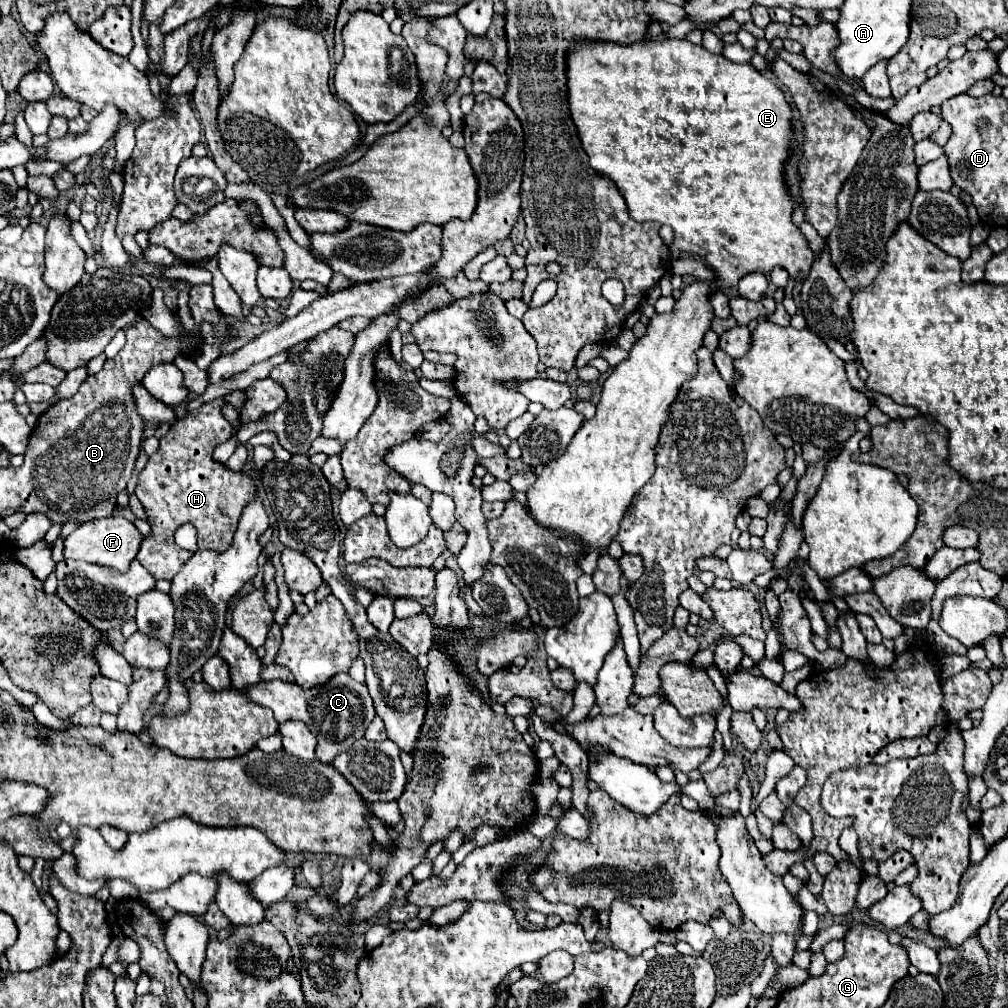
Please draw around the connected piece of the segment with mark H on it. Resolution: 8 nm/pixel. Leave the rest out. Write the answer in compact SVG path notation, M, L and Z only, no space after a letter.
M235 390L219 400L205 402L197 412L189 412L177 420L159 440L159 450L149 458L147 466L139 474L135 494L145 508L151 536L143 538L137 560L155 580L171 580L193 556L193 552L179 548L173 540L173 534L181 524L189 522L197 528L197 546L201 550L211 548L223 552L233 544L241 510L247 506L249 498L253 498L253 480L249 476L235 474L211 458L213 448L231 436L231 424L221 414L223 402L231 402L241 410L245 394Z

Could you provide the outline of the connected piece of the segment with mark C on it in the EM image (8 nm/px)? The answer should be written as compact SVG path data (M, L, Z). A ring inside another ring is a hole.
M337 674L329 682L315 688L301 688L297 684L271 680L259 682L257 686L249 686L243 694L259 706L267 706L273 710L277 722L287 720L303 720L311 732L317 736L317 758L325 764L331 764L333 758L353 746L355 740L363 738L367 726L375 718L375 708L365 684L357 684L349 674Z

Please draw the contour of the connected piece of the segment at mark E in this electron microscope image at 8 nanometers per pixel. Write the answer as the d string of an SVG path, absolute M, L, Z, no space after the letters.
M677 38L647 40L647 42L637 42L633 46L617 46L611 42L577 42L577 46L569 50L569 60L565 68L567 68L567 86L569 86L569 112L573 124L577 126L581 146L589 156L589 166L597 174L613 180L613 184L625 198L629 214L635 222L657 220L659 224L669 224L673 228L673 243L670 248L672 259L678 255L678 250L701 256L711 266L715 278L719 278L723 286L735 286L739 278L749 272L767 274L775 266L787 268L791 276L795 276L799 282L805 282L813 264L813 252L809 250L805 236L791 222L793 200L783 180L783 164L795 140L791 132L791 106L787 104L783 92L769 78L765 78L751 62L735 64L725 60L721 54L711 54L703 46Z

